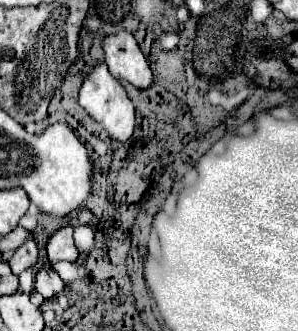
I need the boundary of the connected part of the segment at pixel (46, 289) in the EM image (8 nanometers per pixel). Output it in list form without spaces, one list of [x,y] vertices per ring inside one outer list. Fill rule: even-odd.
[[[39,269],[35,275],[35,291],[41,293],[45,299],[55,297],[61,289],[63,289],[63,281],[59,279],[59,275],[51,269]]]

